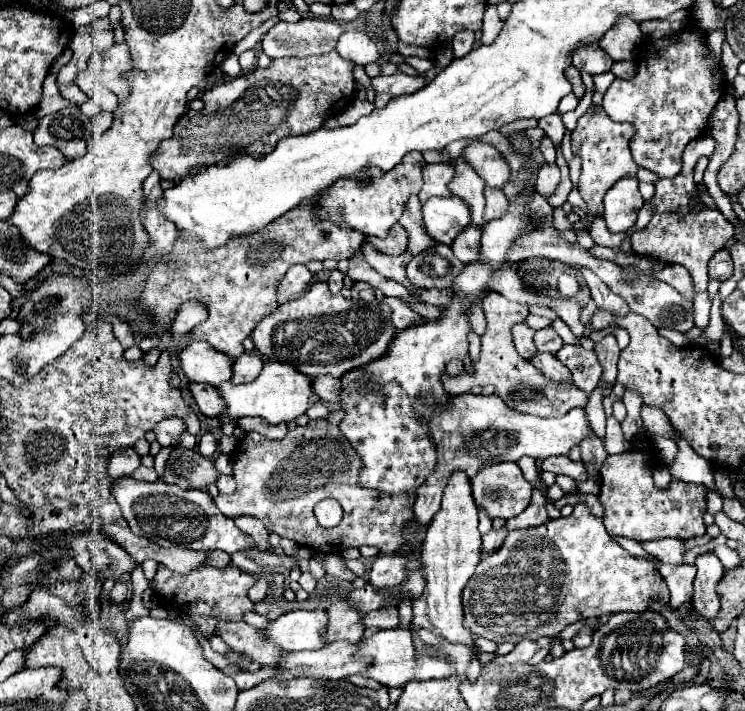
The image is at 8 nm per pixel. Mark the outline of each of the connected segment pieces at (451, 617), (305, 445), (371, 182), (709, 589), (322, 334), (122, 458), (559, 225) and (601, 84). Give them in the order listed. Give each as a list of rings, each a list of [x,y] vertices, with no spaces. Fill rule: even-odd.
[[[464,472],[452,474],[448,480],[448,486],[442,496],[442,508],[432,518],[430,528],[426,532],[426,540],[422,546],[422,572],[426,576],[426,588],[420,598],[414,600],[412,610],[412,628],[426,628],[442,638],[448,638],[450,642],[462,642],[472,644],[472,632],[462,626],[464,614],[462,614],[462,588],[466,586],[468,578],[474,574],[474,568],[480,560],[480,544],[482,534],[478,532],[478,508],[472,498],[470,480]]]
[[[342,410],[330,412],[324,420],[310,420],[306,426],[296,426],[284,440],[268,440],[256,432],[248,432],[230,454],[238,488],[234,494],[220,494],[214,500],[220,512],[228,518],[260,518],[270,532],[322,554],[340,554],[346,548],[360,546],[376,546],[382,554],[398,552],[406,544],[404,530],[414,520],[412,506],[416,494],[384,494],[360,486],[362,460],[338,428],[342,418]],[[324,498],[338,500],[344,510],[340,526],[330,530],[322,528],[312,512]]]
[[[412,152],[406,154],[404,160],[386,174],[378,168],[369,168],[357,172],[352,178],[336,180],[336,184],[332,184],[328,194],[320,200],[320,220],[332,220],[336,224],[344,222],[366,236],[386,238],[388,230],[400,220],[408,198],[420,192],[423,185],[423,164],[425,161],[422,154]]]
[[[700,554],[694,560],[698,570],[694,580],[694,610],[706,618],[714,618],[720,610],[720,602],[716,596],[716,584],[724,574],[724,566],[716,554]]]
[[[314,282],[304,296],[278,306],[268,318],[262,318],[252,332],[252,340],[268,360],[290,364],[312,378],[320,374],[340,378],[354,368],[386,356],[396,334],[398,328],[392,324],[392,310],[386,302],[346,298],[342,292],[332,294],[326,282]]]
[[[128,448],[128,450],[115,452],[110,456],[107,475],[114,479],[118,477],[129,477],[138,466],[140,466],[140,456],[132,448]]]
[[[556,208],[556,210],[554,210],[554,220],[552,220],[552,226],[554,226],[558,232],[568,230],[568,214],[566,214],[562,208]]]
[[[606,72],[606,74],[596,74],[596,76],[592,76],[592,80],[594,80],[594,84],[596,84],[596,92],[594,92],[594,100],[592,100],[592,106],[598,106],[600,104],[600,98],[604,96],[604,92],[606,92],[606,88],[608,88],[608,84],[614,80],[614,74],[612,72]]]

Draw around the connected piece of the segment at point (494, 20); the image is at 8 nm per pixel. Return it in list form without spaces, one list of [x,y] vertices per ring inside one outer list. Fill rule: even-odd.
[[[488,5],[488,8],[484,13],[484,30],[481,40],[485,45],[491,44],[495,40],[504,25],[504,22],[499,18],[495,7],[495,5]]]

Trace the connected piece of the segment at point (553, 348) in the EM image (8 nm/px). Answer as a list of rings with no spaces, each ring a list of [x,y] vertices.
[[[542,328],[534,334],[534,344],[538,348],[538,352],[550,352],[550,354],[556,354],[564,342],[562,338],[552,330],[552,328]]]

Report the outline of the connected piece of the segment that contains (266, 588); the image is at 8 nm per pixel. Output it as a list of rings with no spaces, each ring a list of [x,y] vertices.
[[[260,578],[260,580],[252,586],[252,590],[248,592],[248,596],[252,596],[254,602],[260,602],[260,600],[264,600],[264,598],[268,596],[268,592],[270,592],[270,582],[264,580],[264,578]]]

